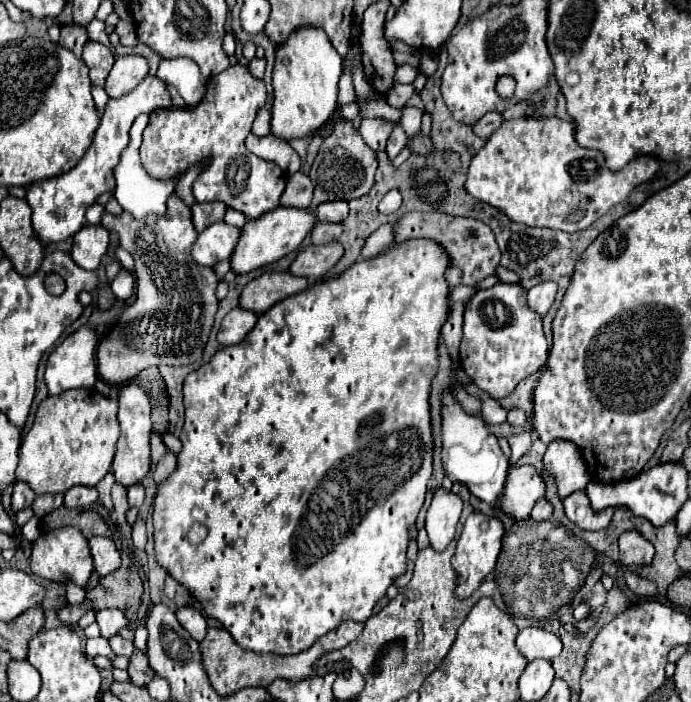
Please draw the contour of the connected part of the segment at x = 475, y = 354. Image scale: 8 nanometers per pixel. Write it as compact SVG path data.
M496 284L488 290L478 290L464 310L464 338L460 344L460 366L472 378L472 382L488 392L494 400L504 400L514 392L514 388L538 368L546 364L548 344L542 330L542 318L532 312L526 304L526 290L520 284Z

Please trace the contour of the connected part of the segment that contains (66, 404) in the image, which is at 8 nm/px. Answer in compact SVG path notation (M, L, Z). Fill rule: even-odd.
M62 392L62 396L48 396L36 416L30 432L24 436L22 446L18 450L20 462L16 470L16 480L24 480L32 486L36 494L46 492L58 492L64 494L72 486L96 486L112 466L112 458L116 452L116 442L120 438L120 426L118 426L118 400L106 398L98 392Z

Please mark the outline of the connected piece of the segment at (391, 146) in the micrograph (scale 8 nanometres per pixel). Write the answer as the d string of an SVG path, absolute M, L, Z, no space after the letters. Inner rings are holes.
M394 128L394 130L392 130L392 134L390 134L390 138L388 138L386 154L388 154L388 156L392 156L392 158L396 158L396 156L400 154L400 150L406 146L406 142L408 142L408 138L406 138L404 130Z

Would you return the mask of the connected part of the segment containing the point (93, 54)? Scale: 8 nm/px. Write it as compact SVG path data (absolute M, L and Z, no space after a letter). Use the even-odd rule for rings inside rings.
M88 42L82 54L82 60L86 62L86 66L90 68L90 80L94 86L104 88L106 76L114 66L114 54L108 46L100 44L100 42Z

